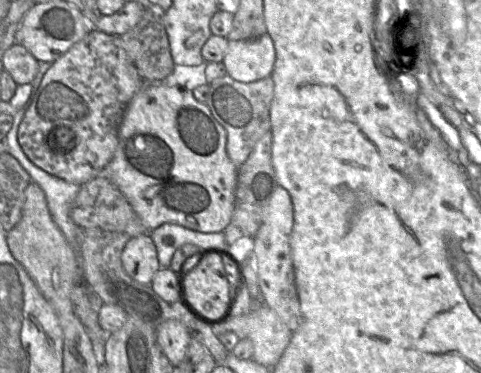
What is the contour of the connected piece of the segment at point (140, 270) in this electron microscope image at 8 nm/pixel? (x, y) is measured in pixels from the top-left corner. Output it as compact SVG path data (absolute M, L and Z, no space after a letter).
M150 234L130 238L121 254L125 272L141 284L150 284L161 268L157 250Z

